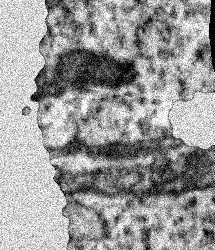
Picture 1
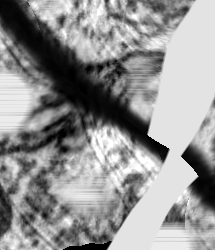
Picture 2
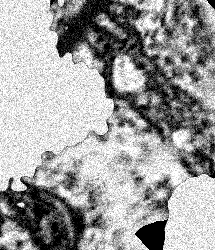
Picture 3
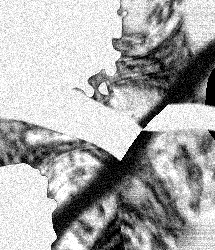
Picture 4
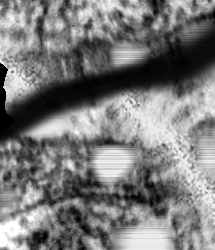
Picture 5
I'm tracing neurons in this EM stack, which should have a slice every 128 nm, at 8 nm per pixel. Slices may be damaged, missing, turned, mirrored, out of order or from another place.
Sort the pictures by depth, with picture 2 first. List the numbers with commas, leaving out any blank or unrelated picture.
2, 5, 4, 3, 1

